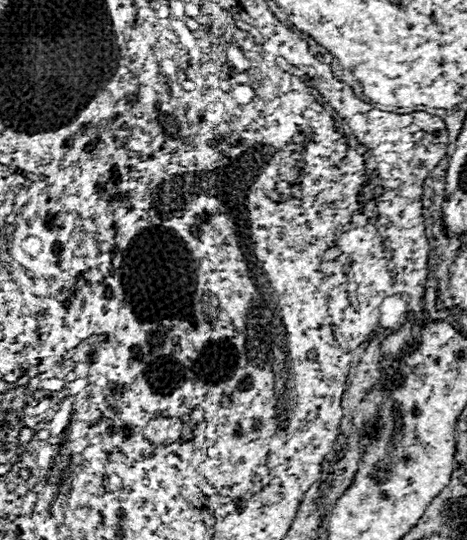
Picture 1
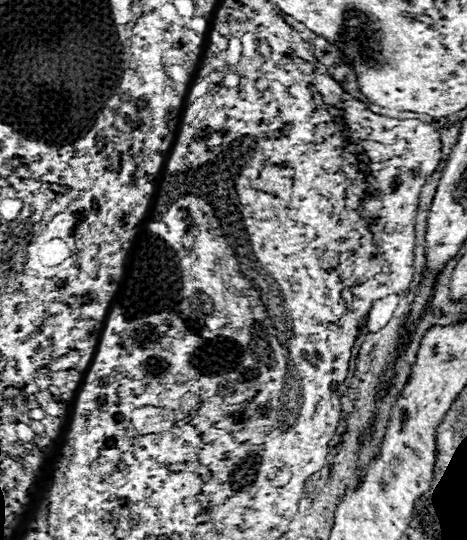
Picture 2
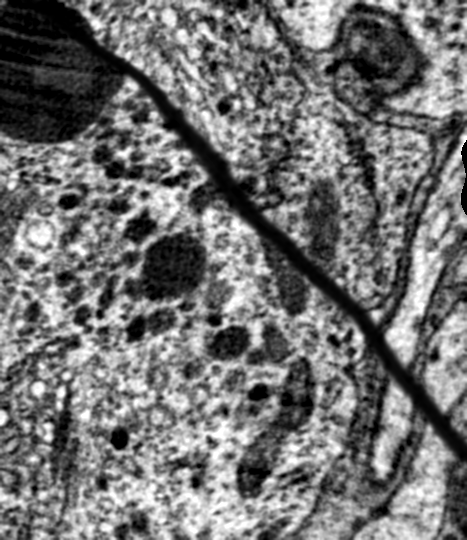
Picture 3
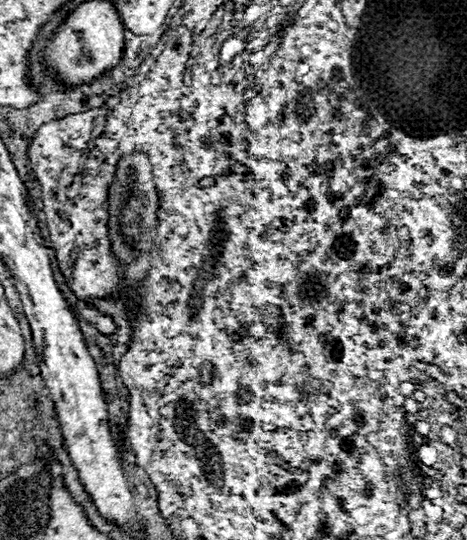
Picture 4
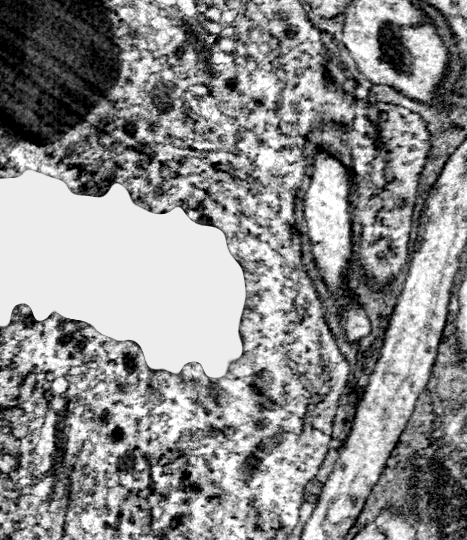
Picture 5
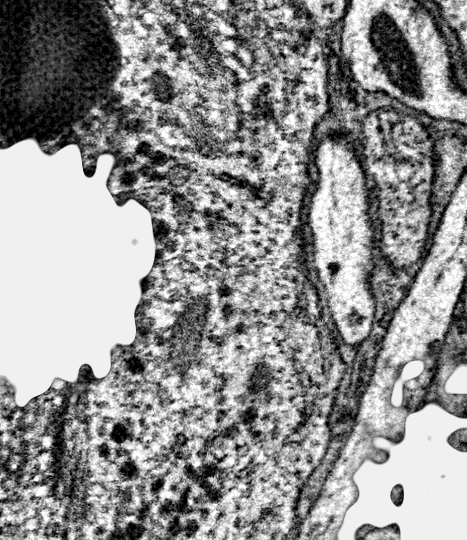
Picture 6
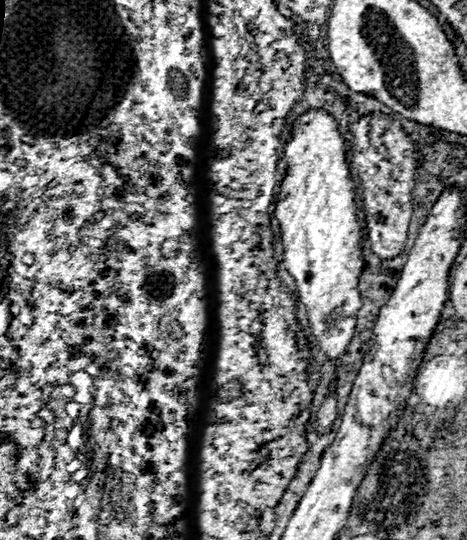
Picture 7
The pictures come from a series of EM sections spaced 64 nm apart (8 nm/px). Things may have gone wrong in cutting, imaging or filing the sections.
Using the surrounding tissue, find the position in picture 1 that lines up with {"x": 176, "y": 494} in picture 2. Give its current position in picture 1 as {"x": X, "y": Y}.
{"x": 182, "y": 517}

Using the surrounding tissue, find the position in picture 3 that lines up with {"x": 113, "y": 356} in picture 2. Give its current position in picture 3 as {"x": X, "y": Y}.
{"x": 125, "y": 345}

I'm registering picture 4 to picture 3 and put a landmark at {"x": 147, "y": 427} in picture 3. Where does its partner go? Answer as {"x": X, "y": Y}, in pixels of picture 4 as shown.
{"x": 317, "y": 437}

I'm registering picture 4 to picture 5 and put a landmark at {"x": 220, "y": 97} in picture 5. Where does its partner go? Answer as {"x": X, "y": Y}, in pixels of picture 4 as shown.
{"x": 246, "y": 97}

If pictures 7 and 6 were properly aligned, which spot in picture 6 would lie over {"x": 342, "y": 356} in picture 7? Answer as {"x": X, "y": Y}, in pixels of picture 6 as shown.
{"x": 358, "y": 354}

